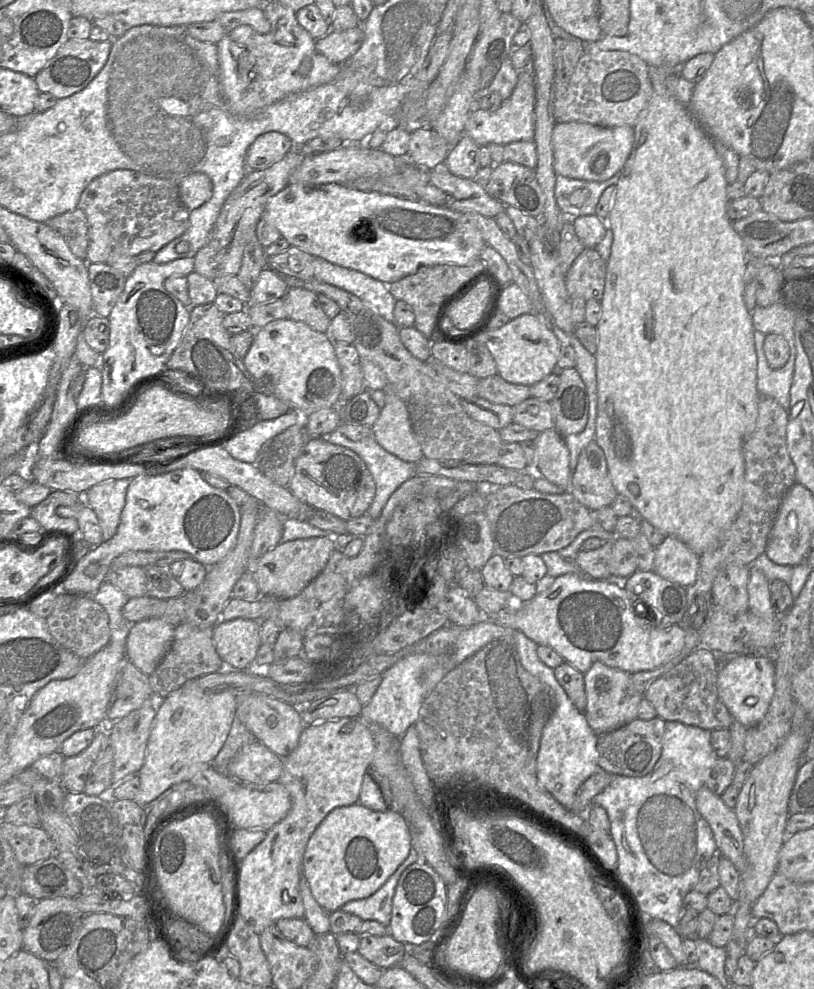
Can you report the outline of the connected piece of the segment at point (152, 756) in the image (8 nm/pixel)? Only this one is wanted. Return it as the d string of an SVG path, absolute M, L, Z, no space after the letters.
M189 680L180 688L172 691L163 700L158 700L156 715L150 730L146 756L138 772L140 790L135 801L142 807L159 797L172 785L190 781L194 776L194 767L201 763L212 763L223 747L236 716L237 695L229 691L207 693L196 680Z

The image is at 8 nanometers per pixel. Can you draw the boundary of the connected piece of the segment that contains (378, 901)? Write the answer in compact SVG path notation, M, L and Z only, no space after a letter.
M411 848L407 858L376 892L367 898L349 901L342 905L340 910L354 914L363 921L378 921L388 928L392 912L392 899L398 880L403 871L417 860L418 853L415 849Z

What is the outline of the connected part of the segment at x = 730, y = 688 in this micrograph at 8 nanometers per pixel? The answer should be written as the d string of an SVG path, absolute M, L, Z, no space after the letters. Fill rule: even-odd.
M731 656L718 671L717 690L733 719L750 728L764 718L771 704L775 691L775 664L765 656Z

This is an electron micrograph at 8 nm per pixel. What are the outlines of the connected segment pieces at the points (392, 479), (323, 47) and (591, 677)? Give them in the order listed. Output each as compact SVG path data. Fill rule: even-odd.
M338 430L329 433L325 438L332 444L341 445L354 451L366 464L376 487L374 500L367 514L377 519L390 496L409 478L417 475L416 463L406 462L381 447L373 434L353 441Z
M361 26L337 32L331 30L324 37L316 40L316 51L334 64L343 64L360 48L364 39Z
M595 662L584 673L587 705L584 715L594 733L599 736L619 728L637 718L643 694L637 692L631 682L631 674Z

